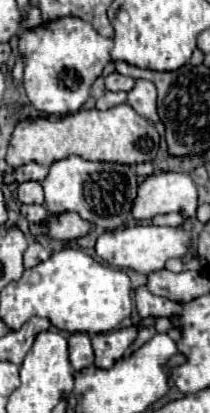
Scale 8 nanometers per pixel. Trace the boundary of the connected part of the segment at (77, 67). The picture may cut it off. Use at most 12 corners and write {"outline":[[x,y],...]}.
{"outline":[[66,16],[20,34],[24,90],[74,114],[112,40]]}

